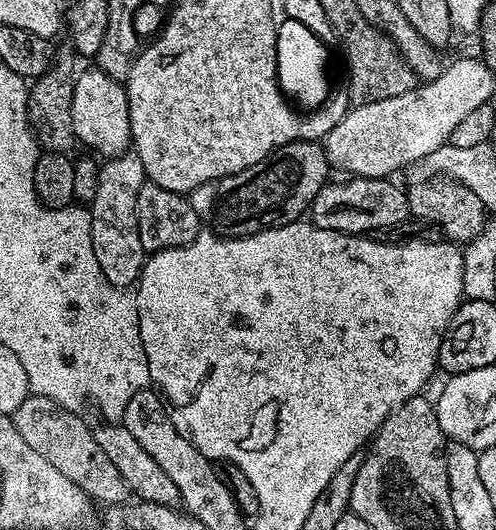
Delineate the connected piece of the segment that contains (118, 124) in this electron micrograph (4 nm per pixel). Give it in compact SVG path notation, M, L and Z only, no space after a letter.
M100 69L85 71L76 76L73 85L73 134L81 139L93 152L101 157L122 154L130 146L129 102L125 96L124 86L116 78L105 74Z

